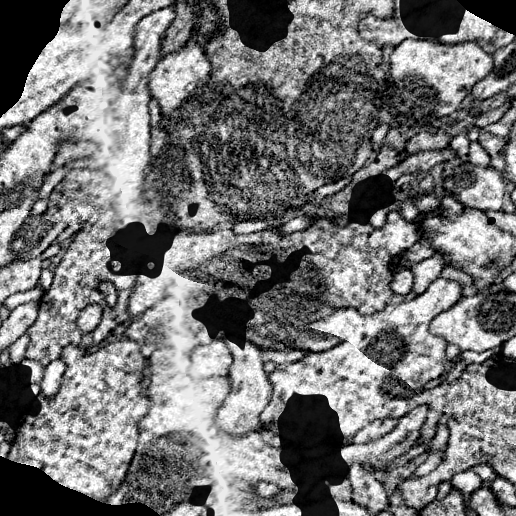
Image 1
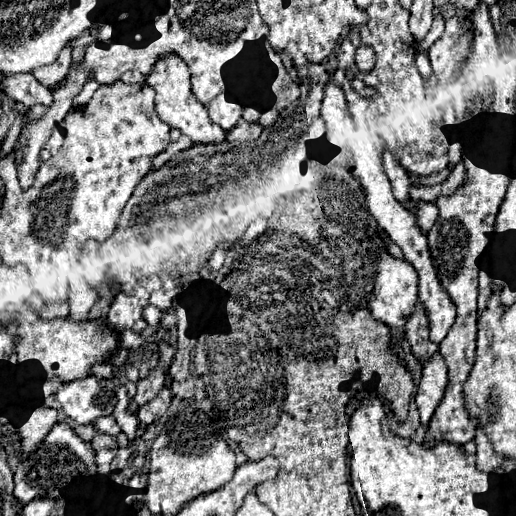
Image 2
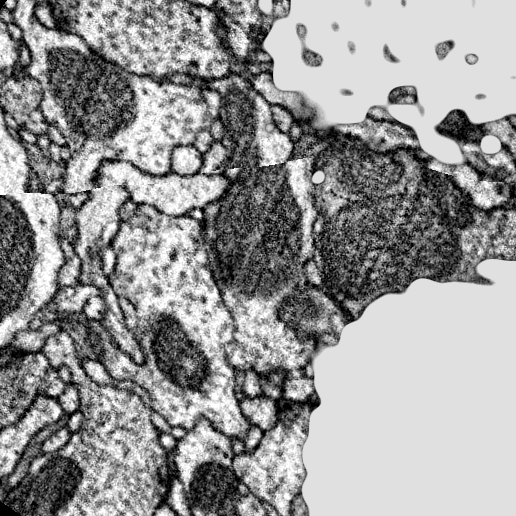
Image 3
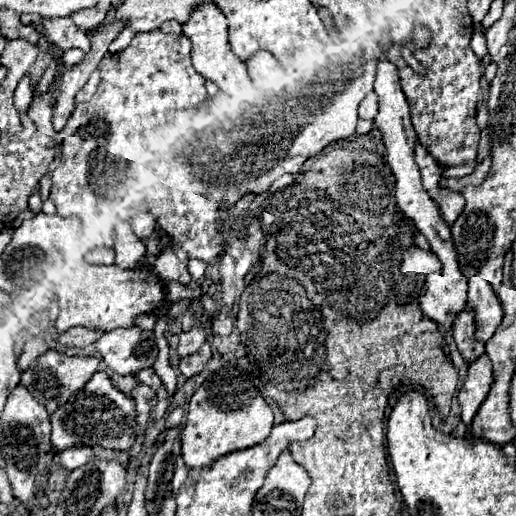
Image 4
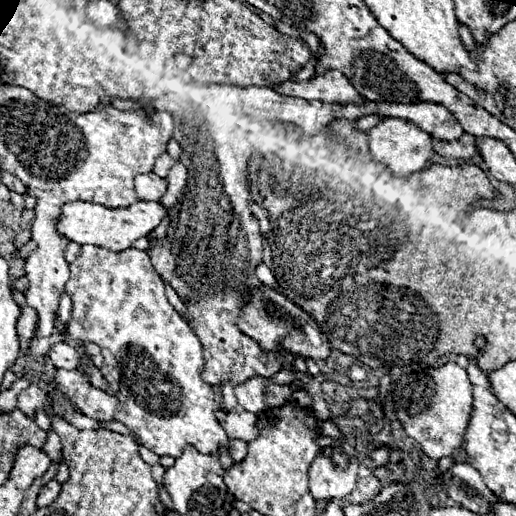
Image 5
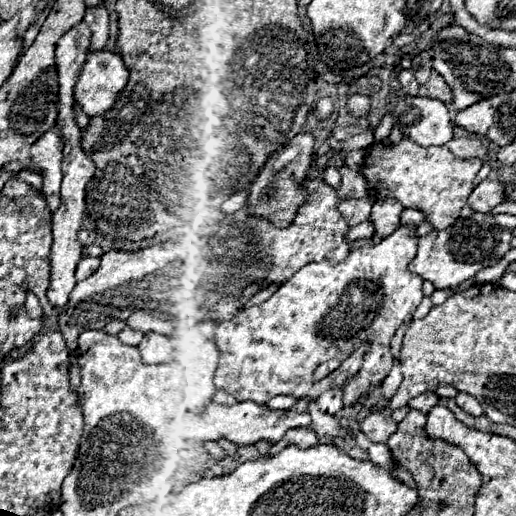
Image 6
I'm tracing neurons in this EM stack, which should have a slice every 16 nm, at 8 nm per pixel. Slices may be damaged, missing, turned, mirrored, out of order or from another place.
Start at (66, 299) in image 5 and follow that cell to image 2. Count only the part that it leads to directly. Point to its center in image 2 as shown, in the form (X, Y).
(85, 97)

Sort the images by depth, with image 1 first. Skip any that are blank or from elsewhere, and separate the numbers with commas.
1, 2, 4, 3, 6, 5

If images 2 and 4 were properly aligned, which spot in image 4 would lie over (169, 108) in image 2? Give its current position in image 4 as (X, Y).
(206, 61)

